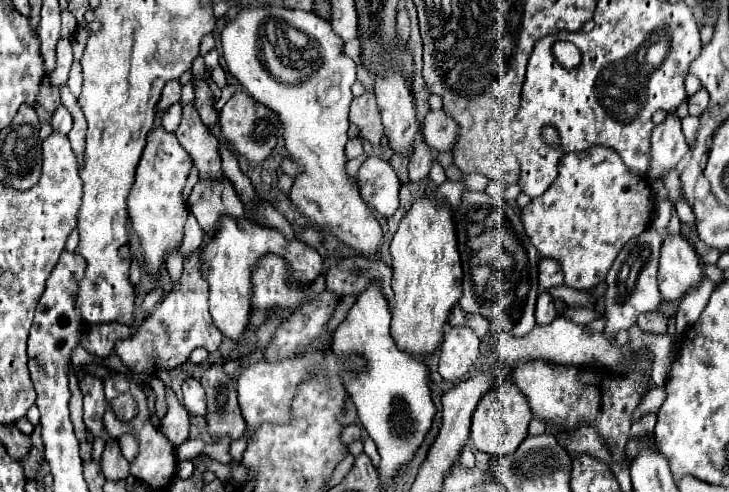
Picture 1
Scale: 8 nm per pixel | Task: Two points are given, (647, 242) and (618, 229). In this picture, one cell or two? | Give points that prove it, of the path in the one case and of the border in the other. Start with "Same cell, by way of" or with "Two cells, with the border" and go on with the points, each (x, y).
Two cells, with the border (610, 269), (613, 267), (613, 262), (617, 259), (619, 252), (625, 247), (625, 244), (628, 244), (629, 240), (633, 238), (638, 238), (650, 227)

